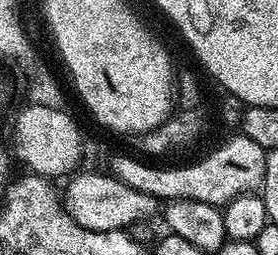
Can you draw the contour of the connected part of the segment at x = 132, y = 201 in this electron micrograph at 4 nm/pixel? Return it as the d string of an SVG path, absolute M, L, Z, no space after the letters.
M81 172L65 181L66 196L64 192L66 212L81 228L97 232L121 232L131 228L137 220L150 220L153 212L155 215L159 211L159 201L154 197L140 194L140 190L132 190L112 174L101 176L98 172Z

